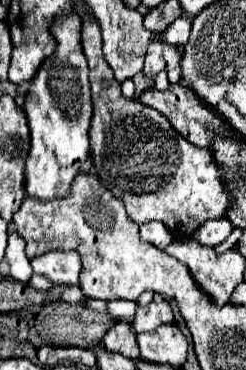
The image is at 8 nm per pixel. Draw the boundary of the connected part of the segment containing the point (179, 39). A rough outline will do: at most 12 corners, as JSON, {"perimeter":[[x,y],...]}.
{"perimeter":[[178,17],[166,31],[164,39],[172,45],[188,41],[191,22]]}

